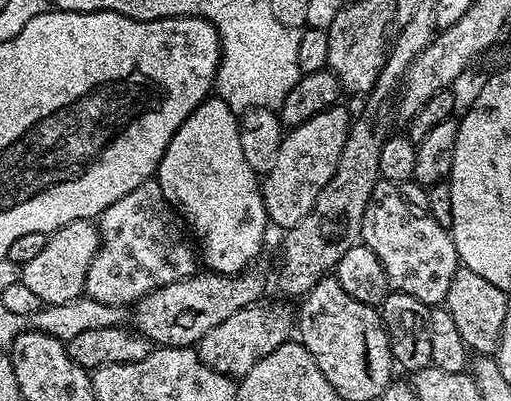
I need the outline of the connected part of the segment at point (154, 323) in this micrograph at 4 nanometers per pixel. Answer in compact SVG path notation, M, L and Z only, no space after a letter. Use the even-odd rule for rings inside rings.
M207 270L204 271L204 276L202 274L186 276L183 280L173 282L169 286L161 286L150 292L148 296L142 296L138 304L134 305L134 327L155 346L189 348L198 345L199 340L205 338L209 330L213 330L213 326L221 326L221 322L225 322L225 318L233 318L237 310L245 310L262 301L259 299L263 296L263 276L255 271L248 270L238 276L221 276L218 272Z

